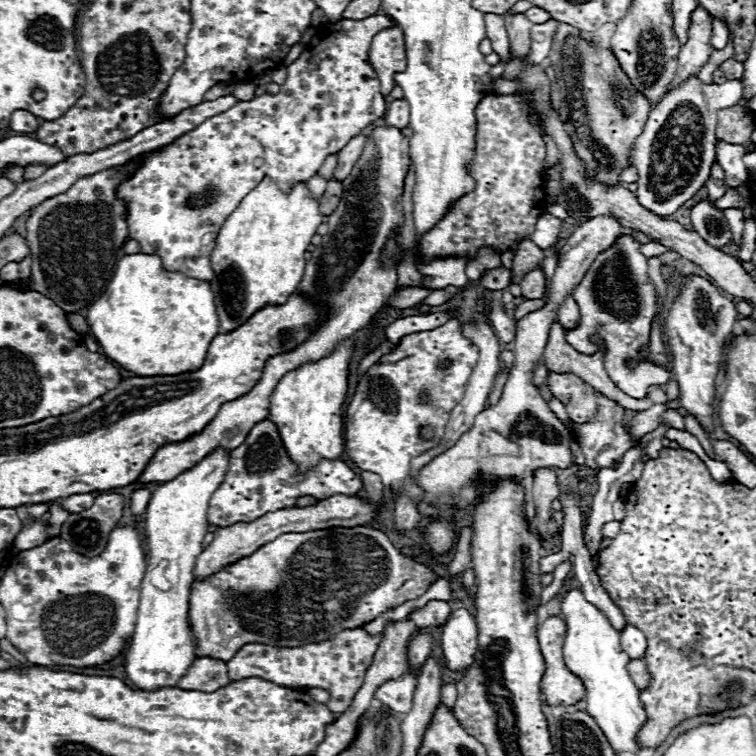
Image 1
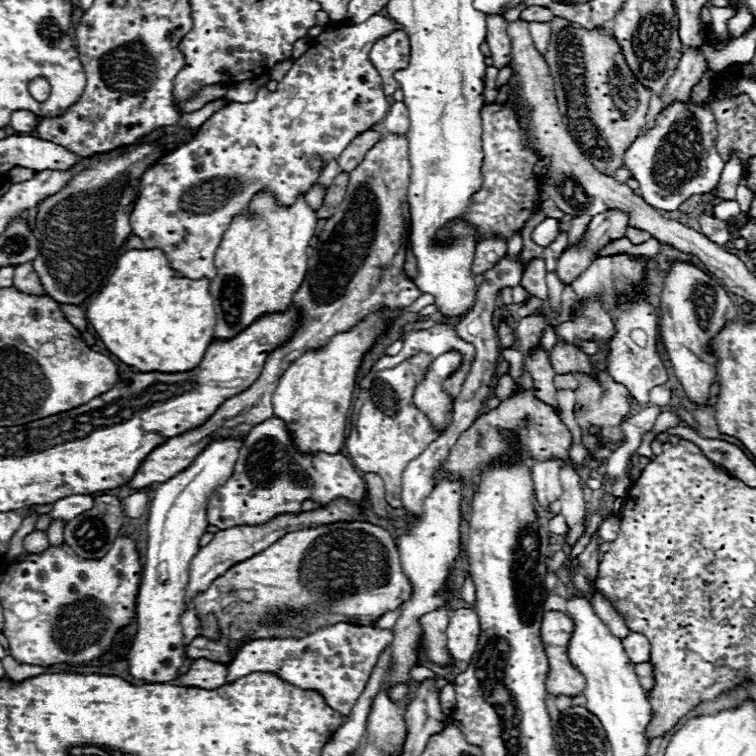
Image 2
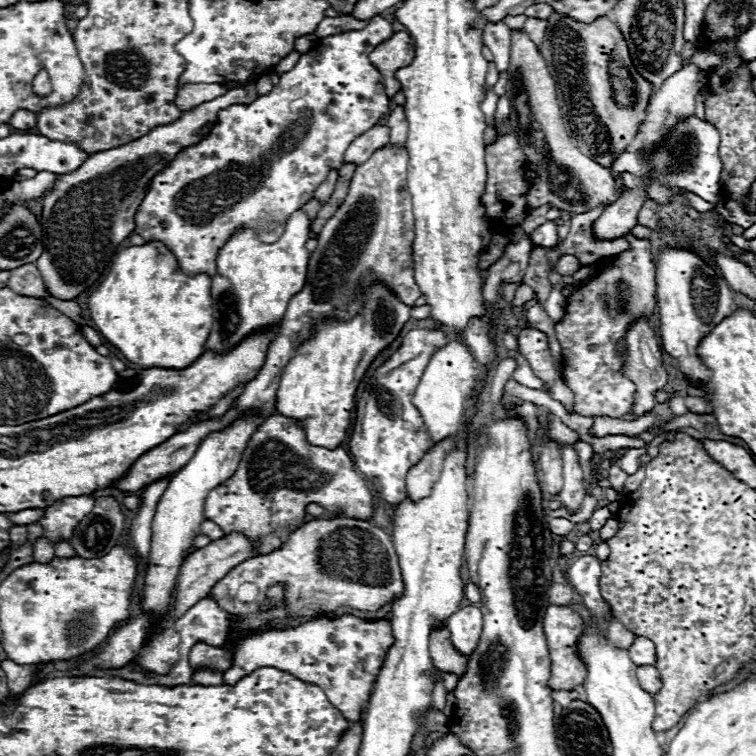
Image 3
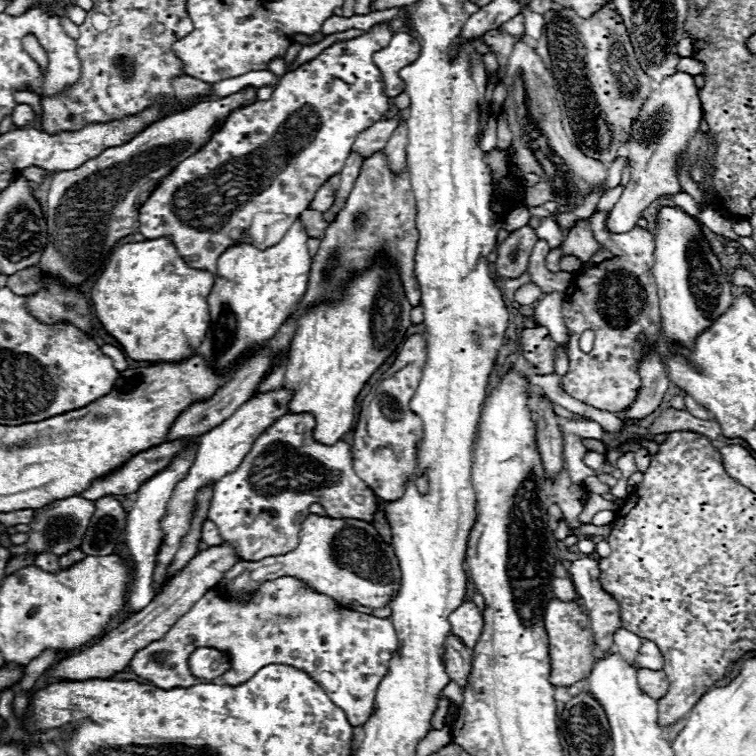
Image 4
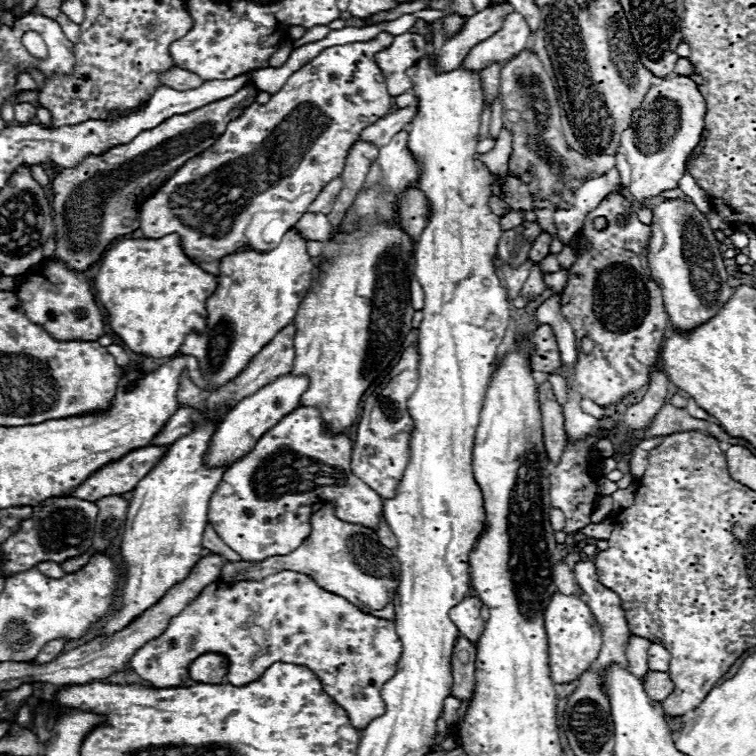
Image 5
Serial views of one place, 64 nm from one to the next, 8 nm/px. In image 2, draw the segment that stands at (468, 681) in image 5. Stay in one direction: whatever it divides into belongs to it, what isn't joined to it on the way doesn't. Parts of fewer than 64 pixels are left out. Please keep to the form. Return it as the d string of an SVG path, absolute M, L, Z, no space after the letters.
M440 608L436 612L430 612L420 618L422 628L424 628L424 652L426 658L442 668L454 666L454 658L446 648L446 626L448 626L450 610Z

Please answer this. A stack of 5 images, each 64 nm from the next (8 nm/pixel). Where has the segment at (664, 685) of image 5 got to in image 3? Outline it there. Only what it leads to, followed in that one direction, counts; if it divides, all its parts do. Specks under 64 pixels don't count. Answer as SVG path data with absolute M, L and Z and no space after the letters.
M640 666L636 670L636 678L638 678L638 684L642 686L642 690L646 690L648 694L656 696L662 688L662 680L660 680L660 672L654 668L654 666Z

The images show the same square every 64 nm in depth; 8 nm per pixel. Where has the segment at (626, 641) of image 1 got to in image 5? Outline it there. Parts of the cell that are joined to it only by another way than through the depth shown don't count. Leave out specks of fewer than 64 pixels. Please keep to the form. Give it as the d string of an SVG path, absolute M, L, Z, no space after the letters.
M652 644L650 650L650 670L654 672L668 672L670 670L670 652L662 644Z

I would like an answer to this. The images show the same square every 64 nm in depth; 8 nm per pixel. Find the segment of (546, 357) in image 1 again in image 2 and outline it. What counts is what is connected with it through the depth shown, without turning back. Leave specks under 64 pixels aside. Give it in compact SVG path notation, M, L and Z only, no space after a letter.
M556 344L554 350L548 352L550 354L550 362L556 374L568 374L568 372L592 372L590 364L588 364L588 356L578 352L574 346L568 344Z

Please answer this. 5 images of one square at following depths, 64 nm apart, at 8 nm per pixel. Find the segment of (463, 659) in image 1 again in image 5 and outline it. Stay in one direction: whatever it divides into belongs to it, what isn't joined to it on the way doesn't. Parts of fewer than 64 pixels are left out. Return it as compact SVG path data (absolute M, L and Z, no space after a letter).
M466 596L458 606L450 610L450 620L456 624L460 634L470 642L476 642L484 632L484 620L480 608L482 608L480 598Z

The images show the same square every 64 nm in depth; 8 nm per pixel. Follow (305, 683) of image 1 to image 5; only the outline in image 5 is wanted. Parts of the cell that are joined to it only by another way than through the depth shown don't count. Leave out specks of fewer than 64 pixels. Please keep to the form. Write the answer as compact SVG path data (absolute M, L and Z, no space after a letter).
M282 570L258 582L242 580L236 584L226 584L222 580L216 580L208 584L198 594L198 598L194 598L178 616L170 620L168 628L158 638L152 638L134 652L134 656L130 658L130 666L154 688L193 686L195 682L190 678L188 670L190 662L206 652L216 652L228 658L226 682L232 686L246 686L250 682L256 682L274 662L306 666L318 678L322 678L320 682L324 686L324 692L330 694L330 698L348 712L352 726L364 730L386 710L380 690L396 674L396 664L402 654L402 642L396 634L394 622L364 614L342 596L322 590L306 574Z

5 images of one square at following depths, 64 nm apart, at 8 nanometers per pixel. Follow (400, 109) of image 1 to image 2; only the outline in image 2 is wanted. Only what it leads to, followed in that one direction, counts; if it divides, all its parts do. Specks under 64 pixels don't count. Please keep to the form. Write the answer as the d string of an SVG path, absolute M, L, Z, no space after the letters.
M394 102L390 106L390 112L384 118L384 130L400 136L408 132L408 108L404 106L404 102Z

